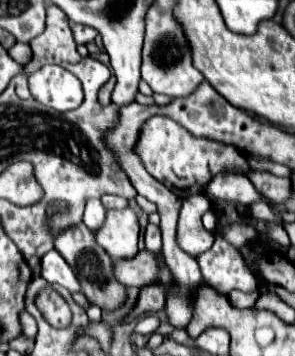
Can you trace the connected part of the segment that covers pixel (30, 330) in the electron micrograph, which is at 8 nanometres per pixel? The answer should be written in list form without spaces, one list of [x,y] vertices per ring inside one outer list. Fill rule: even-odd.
[[[22,311],[20,313],[20,321],[22,321],[22,333],[26,337],[34,339],[36,337],[36,321],[34,321],[34,317],[28,311]]]

